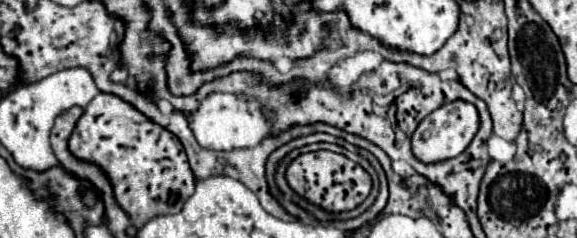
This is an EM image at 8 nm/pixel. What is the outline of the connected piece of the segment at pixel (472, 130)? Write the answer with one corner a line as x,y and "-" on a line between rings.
452,101
446,103
442,107
438,107
436,111
432,111
414,131
412,135
412,151
414,155
424,161
424,163
438,163
444,159
452,159
456,155
460,155
472,141
472,137
476,135
480,125
480,117
478,117
478,109
468,103
468,101

